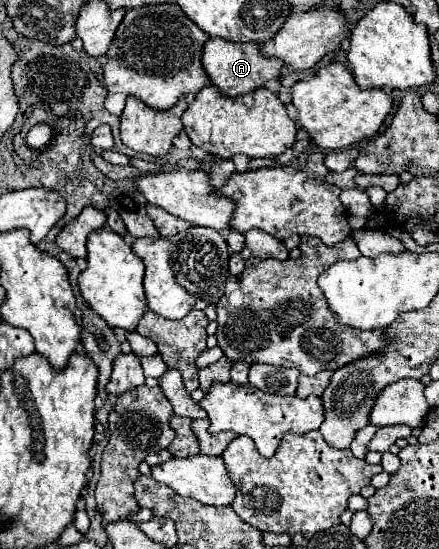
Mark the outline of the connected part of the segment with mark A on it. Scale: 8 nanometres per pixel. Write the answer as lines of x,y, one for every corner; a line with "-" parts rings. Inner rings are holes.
208,39
202,51
202,67
210,79
210,85
218,87
222,95
238,97
248,91
260,89
266,81
282,75
282,61
260,55
256,43
232,43
224,39

